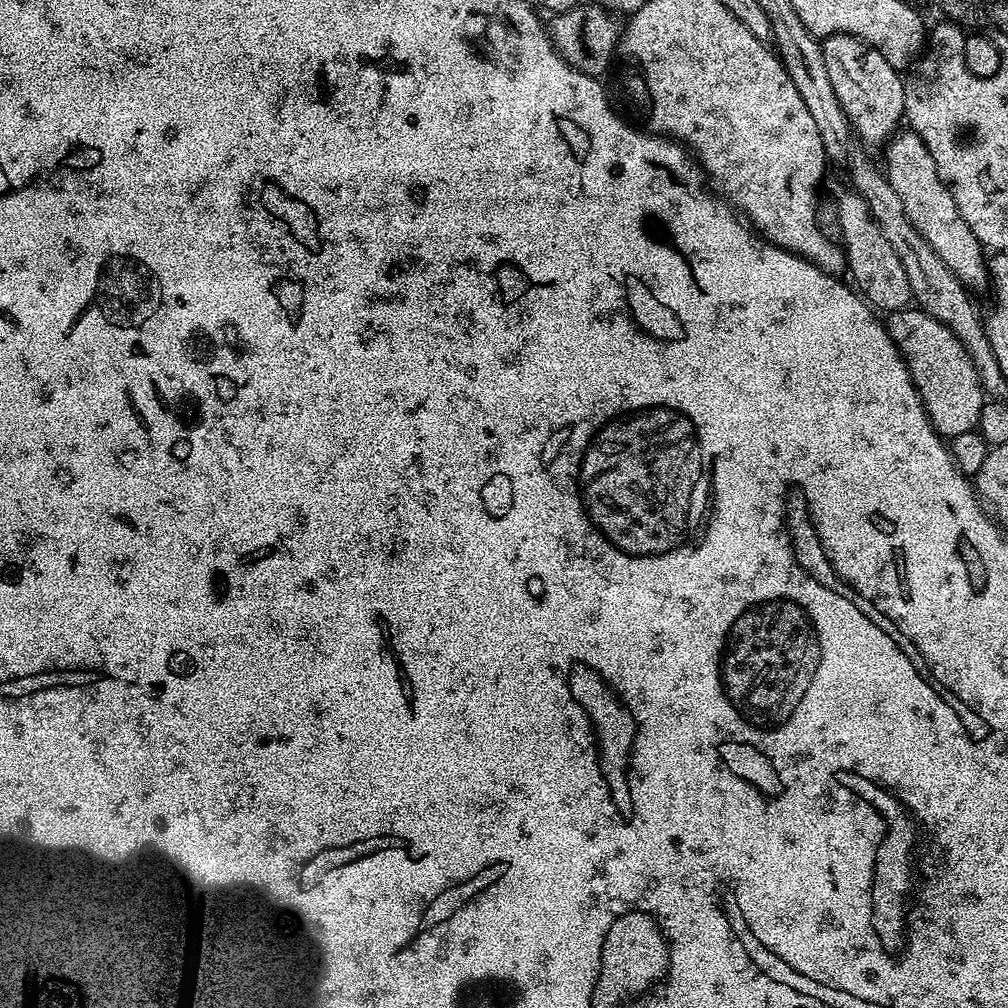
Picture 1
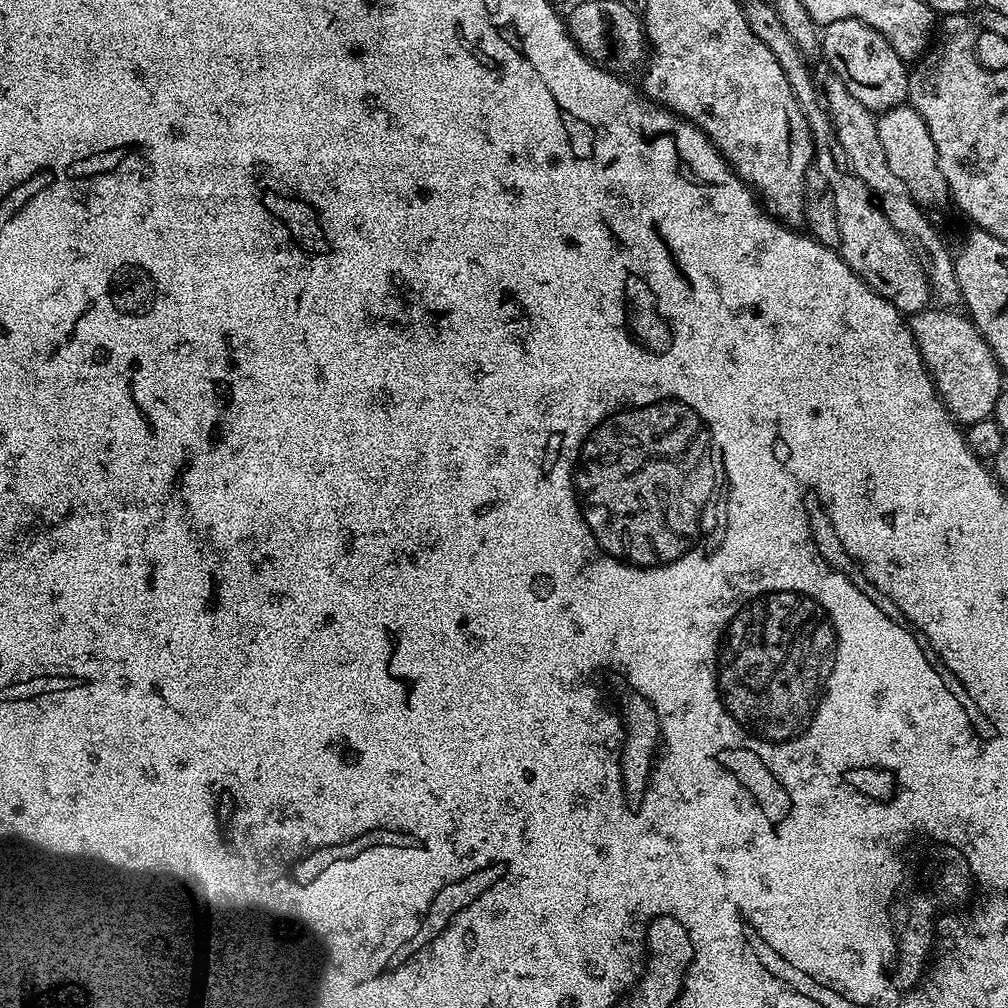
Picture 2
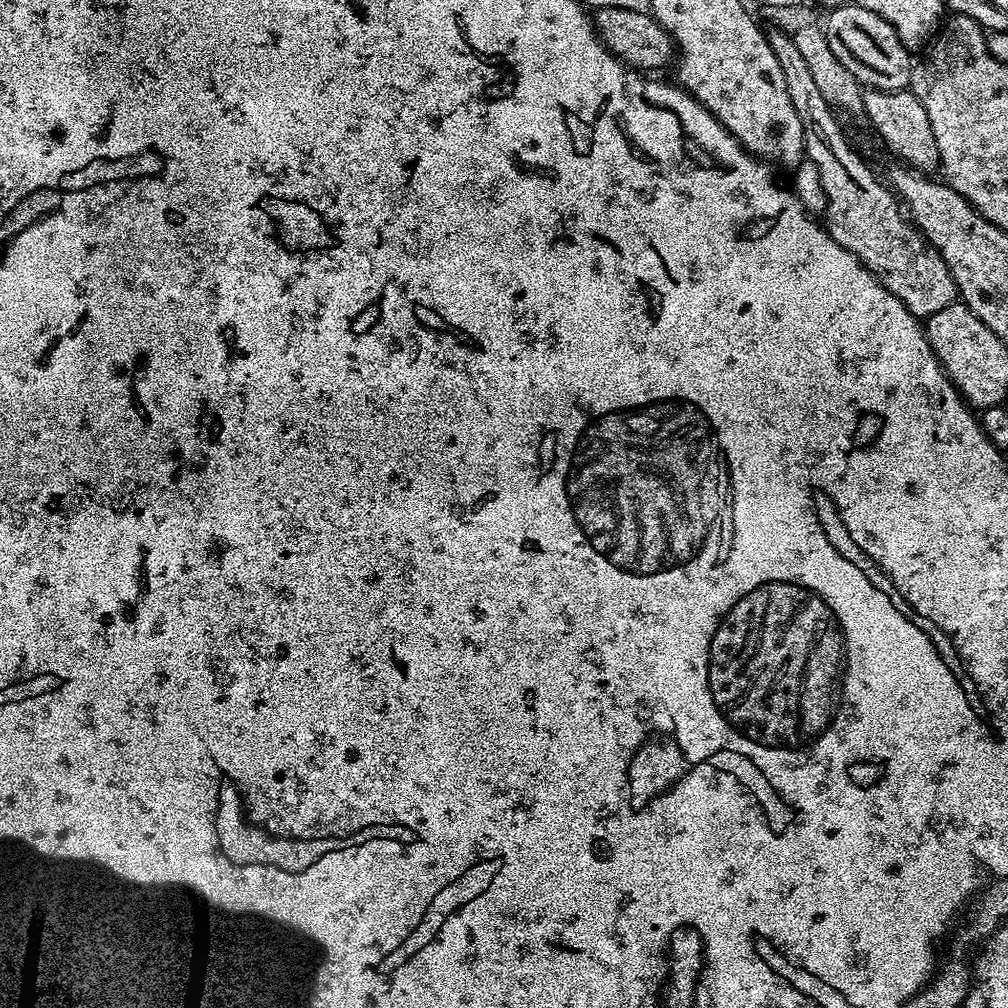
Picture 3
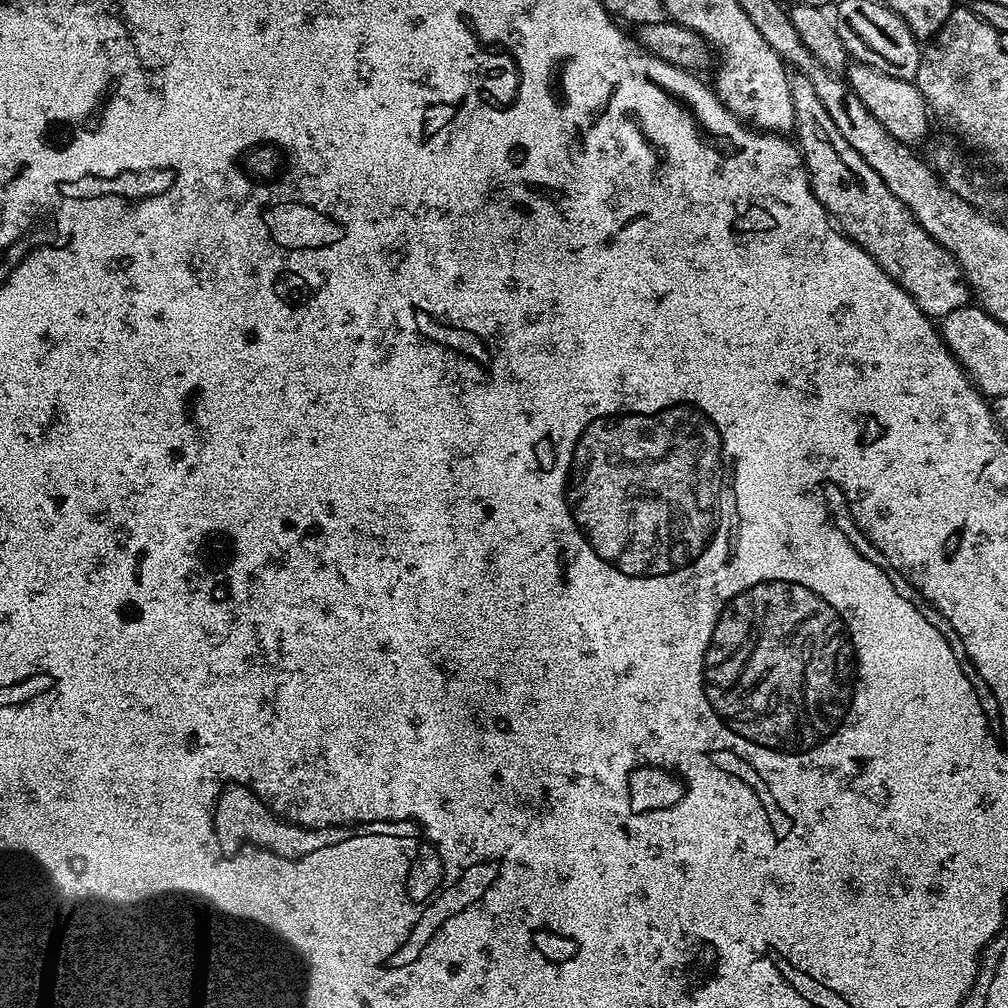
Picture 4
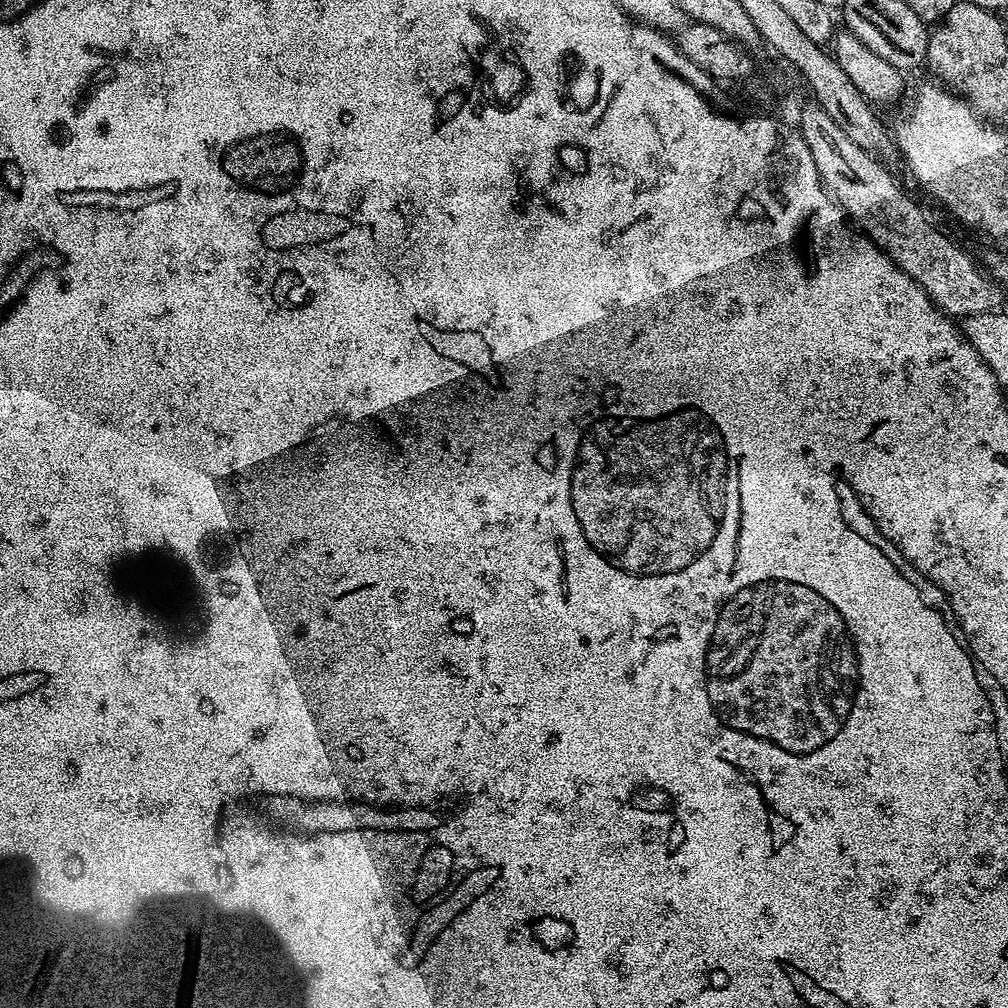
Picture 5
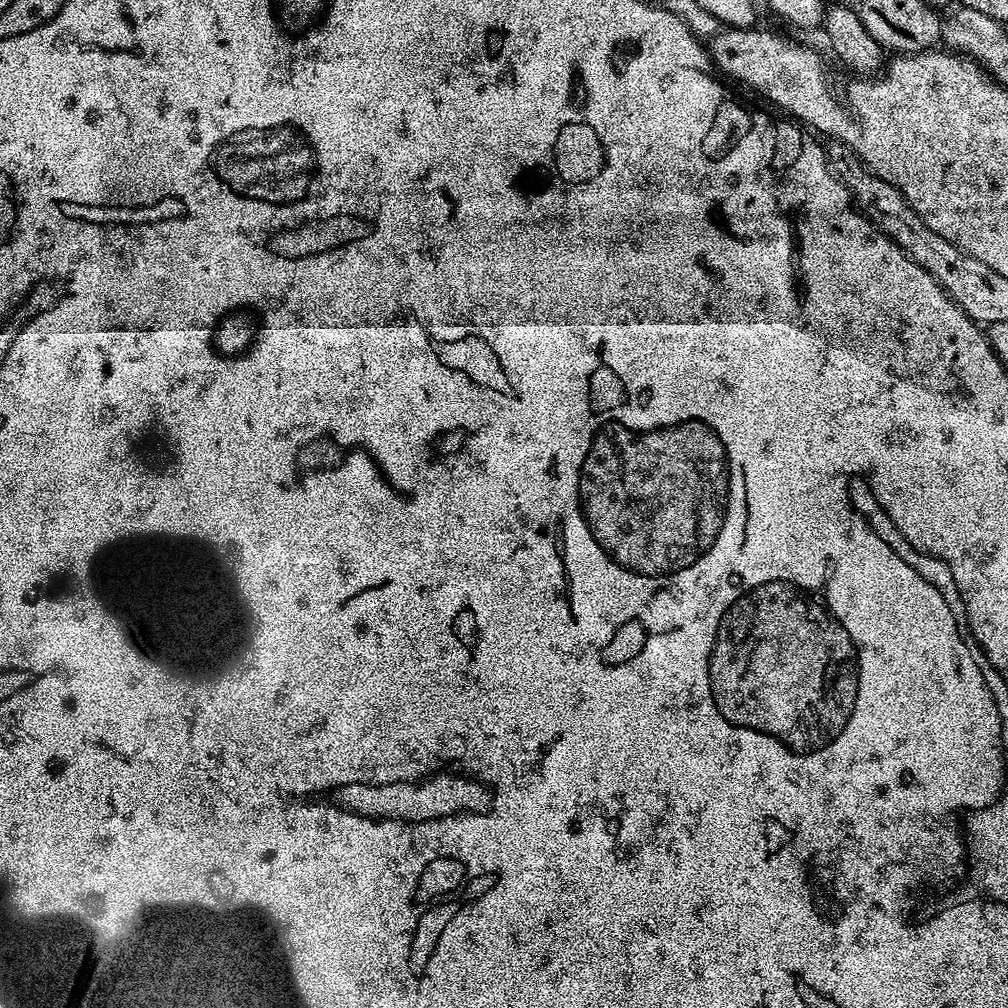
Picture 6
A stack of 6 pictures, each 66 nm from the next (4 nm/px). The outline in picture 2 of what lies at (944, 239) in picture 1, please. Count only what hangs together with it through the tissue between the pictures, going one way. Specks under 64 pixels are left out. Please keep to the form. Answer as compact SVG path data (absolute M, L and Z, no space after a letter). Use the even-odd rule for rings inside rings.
M901 106L886 110L876 116L876 129L878 138L886 150L886 162L890 162L890 170L894 170L897 178L902 178L910 190L910 194L916 198L917 204L940 204L949 199L946 178L942 178L938 166L938 150L934 150L934 142L930 138L930 130L917 116L910 106Z

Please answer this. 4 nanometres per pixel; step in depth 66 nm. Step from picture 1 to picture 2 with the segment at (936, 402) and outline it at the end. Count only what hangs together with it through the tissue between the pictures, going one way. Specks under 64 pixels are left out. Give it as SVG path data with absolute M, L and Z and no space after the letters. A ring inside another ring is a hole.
M929 306L922 312L911 313L910 327L914 342L922 354L922 362L928 367L928 373L932 375L932 380L936 384L936 393L940 395L940 401L946 405L957 424L967 426L991 417L994 402L998 402L998 394L1002 387L1002 373L996 355L990 350L976 325L963 311L956 311L960 310L953 310L948 306Z

